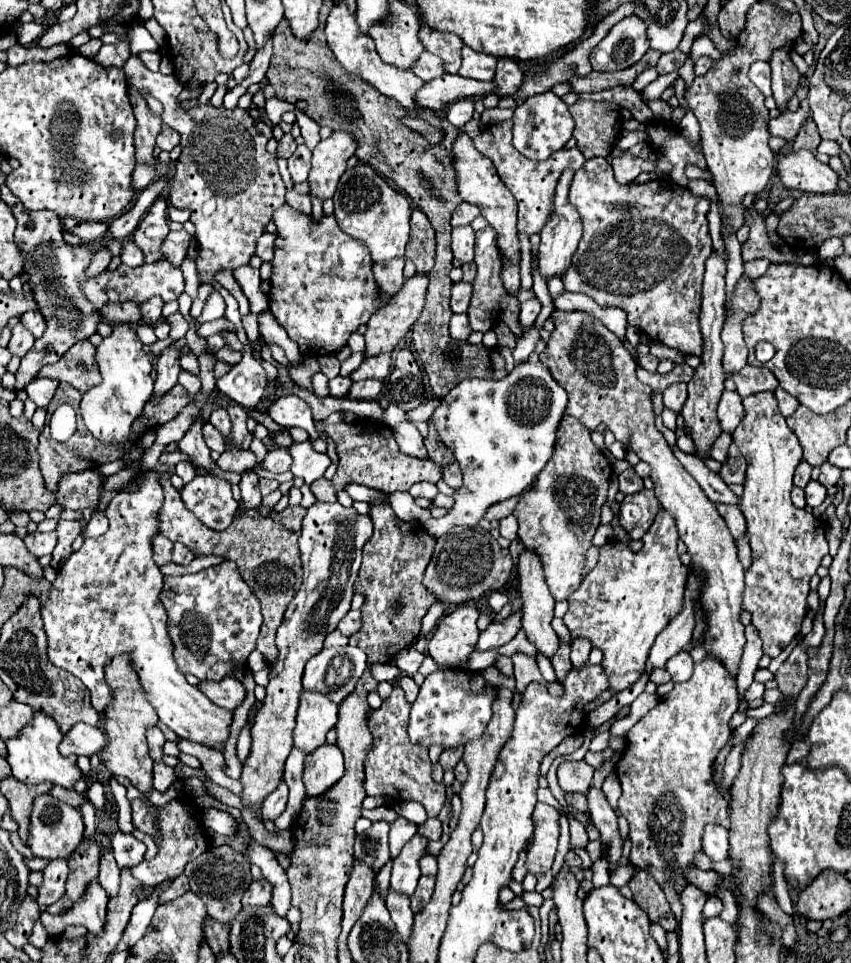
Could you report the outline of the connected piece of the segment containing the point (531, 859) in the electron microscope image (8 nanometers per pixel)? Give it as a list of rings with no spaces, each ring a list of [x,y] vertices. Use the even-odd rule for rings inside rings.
[[[536,804],[534,810],[534,844],[528,850],[528,860],[526,868],[536,874],[538,884],[536,892],[546,890],[552,884],[552,862],[556,854],[556,844],[558,844],[558,822],[560,822],[560,812],[548,804]]]

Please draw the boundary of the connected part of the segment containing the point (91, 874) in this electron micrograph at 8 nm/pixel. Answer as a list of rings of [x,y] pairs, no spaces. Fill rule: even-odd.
[[[84,838],[70,854],[68,866],[70,874],[66,880],[66,894],[72,898],[72,902],[78,902],[78,898],[84,894],[86,884],[98,878],[98,860],[100,860],[100,848],[94,842],[94,838]]]

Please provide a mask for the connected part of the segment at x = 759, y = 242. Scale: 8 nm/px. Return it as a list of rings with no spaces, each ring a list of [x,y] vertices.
[[[752,212],[754,216],[754,224],[750,228],[750,238],[742,244],[742,260],[754,260],[754,258],[768,258],[770,262],[784,262],[802,264],[808,266],[816,263],[815,257],[811,254],[797,256],[791,252],[780,252],[776,248],[770,246],[768,236],[766,236],[766,222],[764,216],[758,212]]]

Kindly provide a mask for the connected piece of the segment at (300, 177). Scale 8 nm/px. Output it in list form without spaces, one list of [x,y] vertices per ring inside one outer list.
[[[306,144],[298,146],[296,152],[288,158],[288,170],[290,170],[290,176],[292,176],[294,184],[304,182],[308,178],[310,158],[312,158],[312,152],[310,152],[310,148]]]

